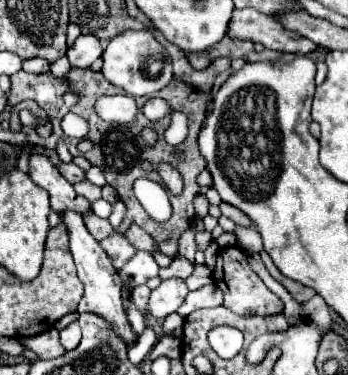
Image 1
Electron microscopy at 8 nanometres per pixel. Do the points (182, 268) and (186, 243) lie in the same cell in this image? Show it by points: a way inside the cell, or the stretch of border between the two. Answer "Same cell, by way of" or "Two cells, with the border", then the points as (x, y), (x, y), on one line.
Two cells, with the border (177, 255), (181, 256), (182, 258), (185, 258), (186, 260), (188, 260), (188, 262), (191, 262), (194, 265)

